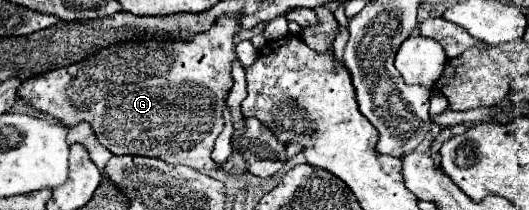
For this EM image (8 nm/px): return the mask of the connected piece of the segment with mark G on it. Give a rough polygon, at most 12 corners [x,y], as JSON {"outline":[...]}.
{"outline":[[236,16],[192,42],[126,42],[28,78],[66,128],[182,126],[216,170]]}

